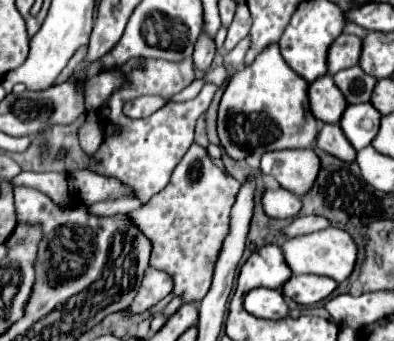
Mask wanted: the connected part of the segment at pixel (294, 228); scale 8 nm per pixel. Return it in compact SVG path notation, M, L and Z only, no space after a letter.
M300 216L300 218L294 218L292 224L286 228L286 234L292 238L292 236L304 236L304 234L312 234L312 232L318 232L318 230L324 230L332 226L328 220L320 218L320 216Z

